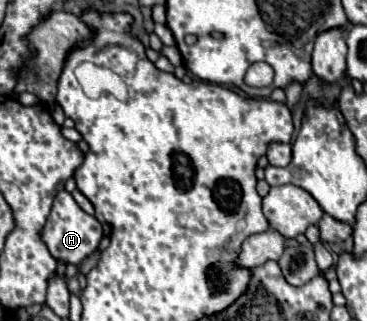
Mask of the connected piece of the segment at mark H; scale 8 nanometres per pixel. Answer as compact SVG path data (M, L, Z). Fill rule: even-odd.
M61 190L53 202L51 214L47 216L47 222L41 230L41 240L45 242L47 250L53 254L57 262L79 266L89 254L93 254L103 238L103 226L89 214L85 214L73 200L73 196L67 190Z

